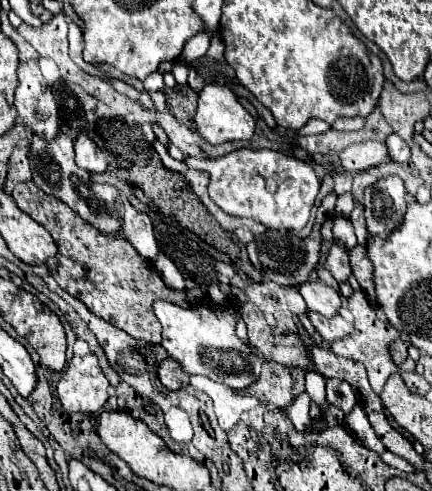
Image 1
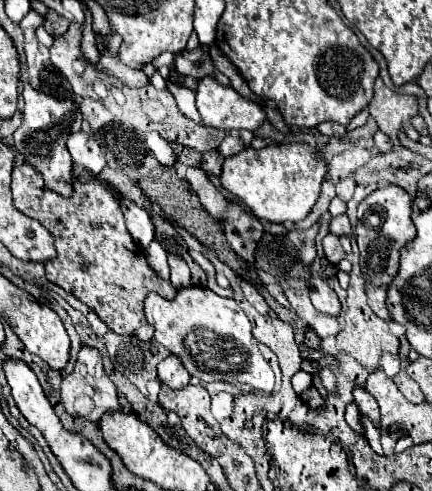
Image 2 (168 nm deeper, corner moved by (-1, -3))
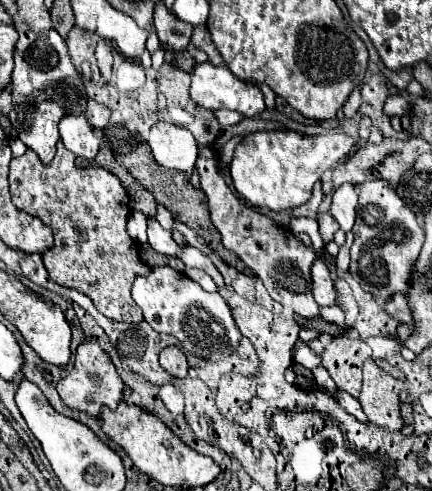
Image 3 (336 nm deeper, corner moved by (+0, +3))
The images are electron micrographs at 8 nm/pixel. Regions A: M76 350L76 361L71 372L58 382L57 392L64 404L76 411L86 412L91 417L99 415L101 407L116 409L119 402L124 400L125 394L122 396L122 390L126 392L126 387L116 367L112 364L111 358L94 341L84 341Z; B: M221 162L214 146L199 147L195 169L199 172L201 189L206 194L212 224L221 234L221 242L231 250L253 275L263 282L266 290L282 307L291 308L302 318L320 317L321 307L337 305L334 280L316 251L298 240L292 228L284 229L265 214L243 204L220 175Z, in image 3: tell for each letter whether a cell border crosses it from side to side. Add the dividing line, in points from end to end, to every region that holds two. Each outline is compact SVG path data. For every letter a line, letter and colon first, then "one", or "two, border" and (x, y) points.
A: one
B: two, border (317, 259), (311, 264), (310, 277), (311, 291), (320, 307)

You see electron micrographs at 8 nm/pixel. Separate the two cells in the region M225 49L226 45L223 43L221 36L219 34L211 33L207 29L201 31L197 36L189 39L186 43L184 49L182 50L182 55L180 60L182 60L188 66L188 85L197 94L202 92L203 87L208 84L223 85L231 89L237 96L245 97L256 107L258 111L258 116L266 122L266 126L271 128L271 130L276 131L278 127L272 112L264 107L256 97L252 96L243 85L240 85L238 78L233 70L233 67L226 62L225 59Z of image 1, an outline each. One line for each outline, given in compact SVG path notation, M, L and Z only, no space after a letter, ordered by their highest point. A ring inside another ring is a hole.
M207 29L201 31L197 36L189 39L186 43L184 49L182 50L182 55L180 60L185 64L195 61L195 59L200 59L206 55L208 48L210 47L210 42L213 33L209 32Z
M213 33L210 47L204 57L187 63L188 85L197 94L208 84L223 85L231 89L237 96L245 97L256 107L258 116L266 122L266 126L276 131L278 127L272 112L264 107L256 97L252 96L243 85L240 85L233 67L225 59L226 45L219 34Z

